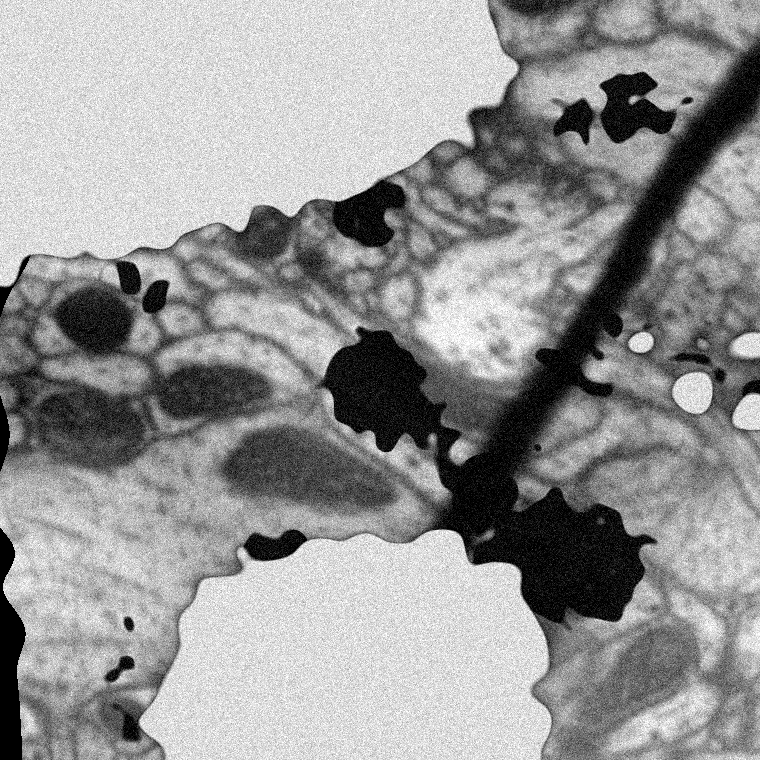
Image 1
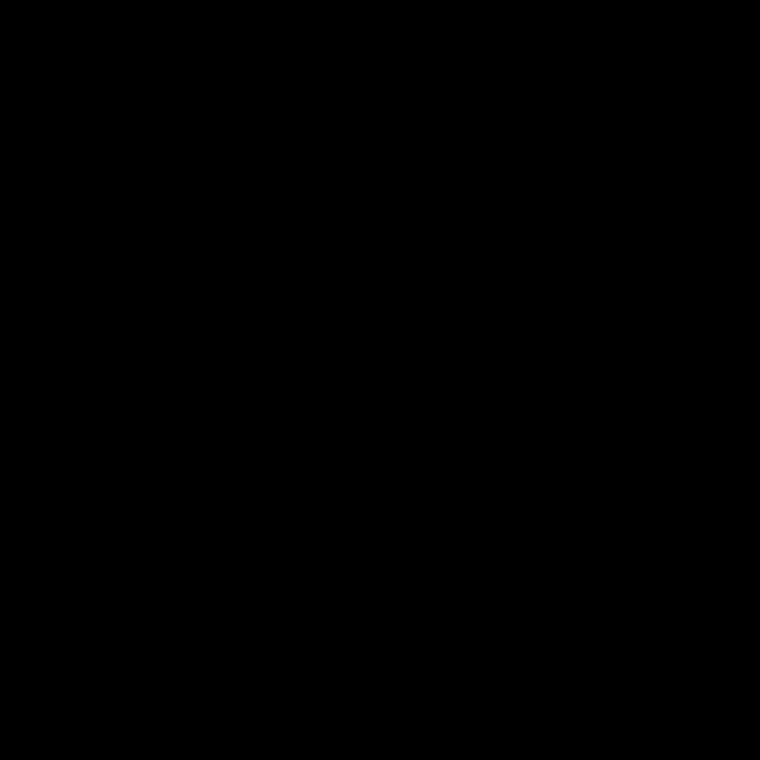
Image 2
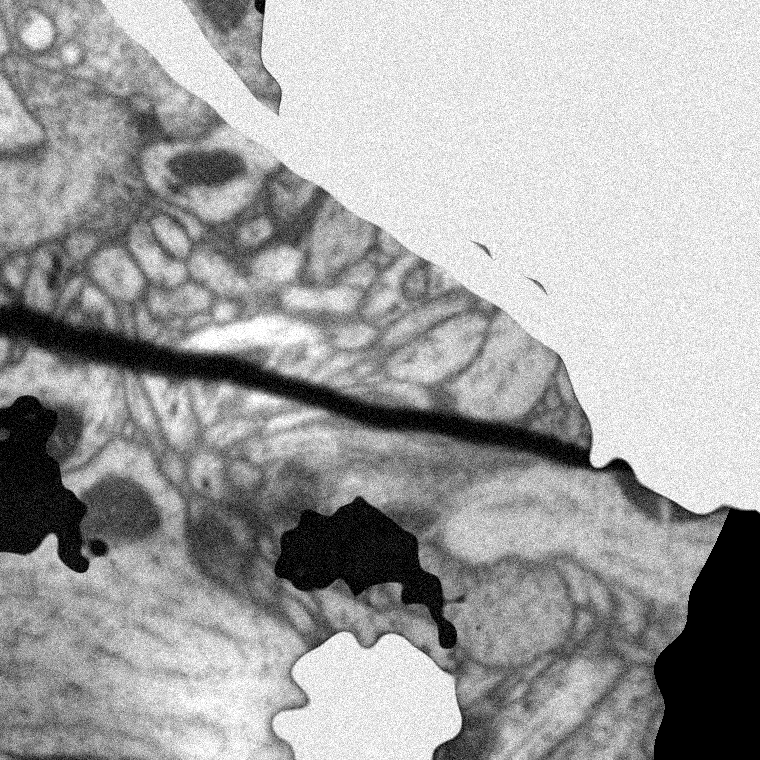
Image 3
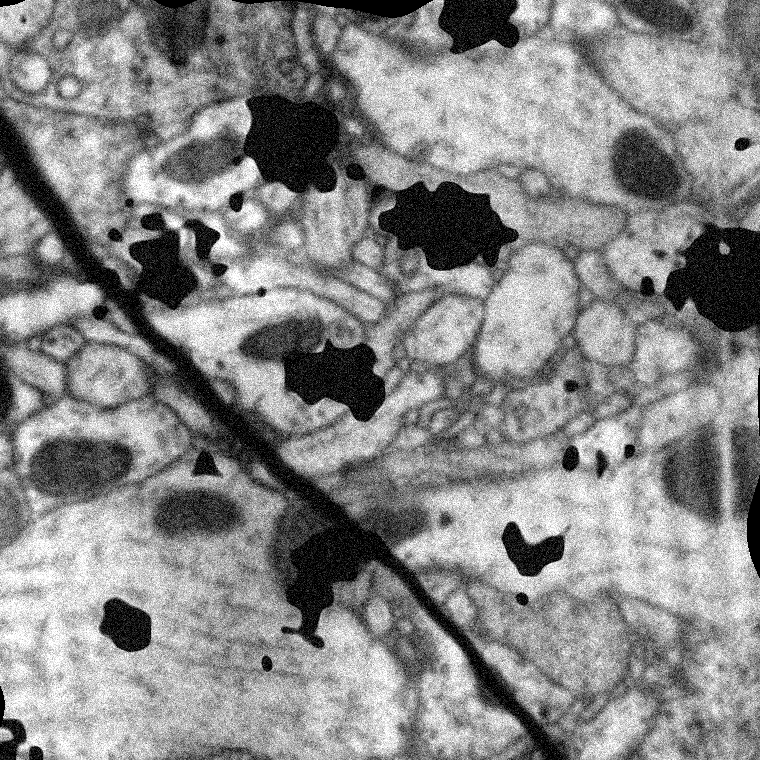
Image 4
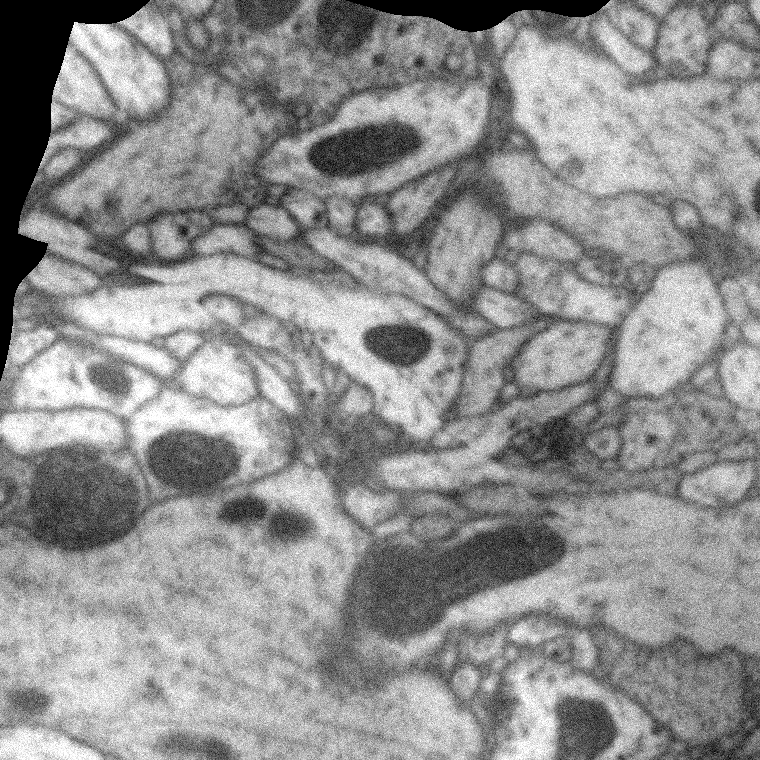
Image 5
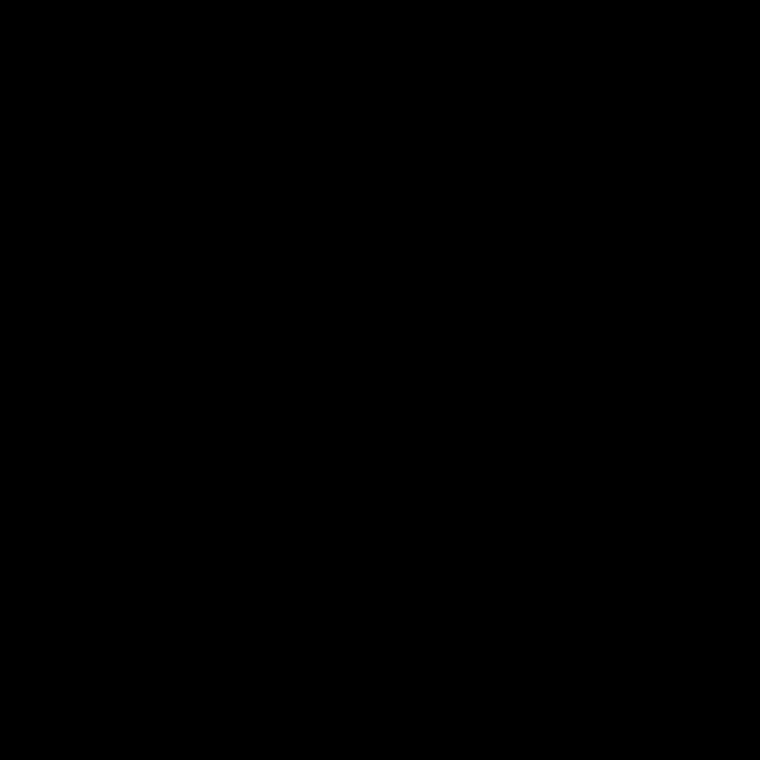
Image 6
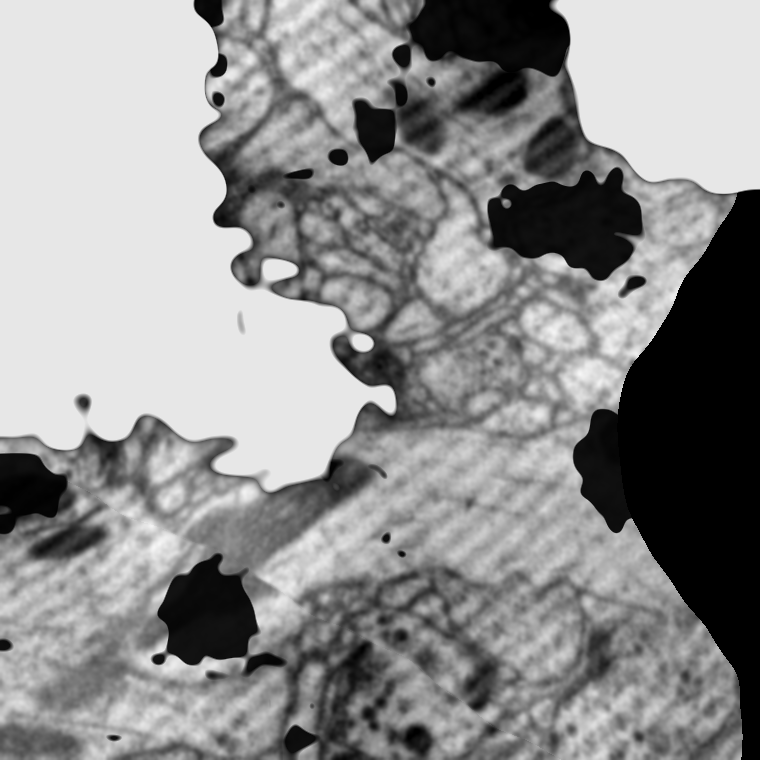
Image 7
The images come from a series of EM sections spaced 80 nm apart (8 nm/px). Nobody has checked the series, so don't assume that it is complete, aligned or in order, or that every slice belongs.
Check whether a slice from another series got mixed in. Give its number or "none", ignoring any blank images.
none

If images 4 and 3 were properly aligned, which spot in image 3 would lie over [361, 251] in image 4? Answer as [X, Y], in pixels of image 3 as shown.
[362, 275]

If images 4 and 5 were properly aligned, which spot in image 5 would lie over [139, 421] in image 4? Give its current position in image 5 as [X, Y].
[257, 422]

